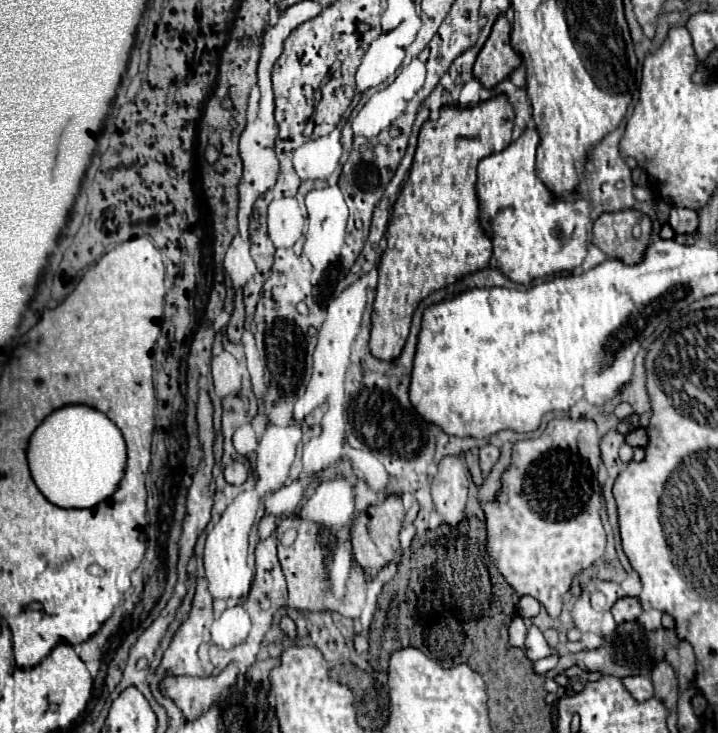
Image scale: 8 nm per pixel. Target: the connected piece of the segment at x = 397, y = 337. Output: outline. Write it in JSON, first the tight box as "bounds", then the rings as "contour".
{"bounds":[369,94,515,360],"contour":[[[497,94],[491,100],[475,106],[443,106],[439,118],[433,122],[433,130],[419,132],[417,150],[409,178],[405,180],[399,198],[393,206],[389,222],[387,248],[379,262],[379,282],[371,315],[369,349],[379,360],[395,360],[409,334],[409,324],[415,308],[431,292],[445,288],[465,274],[483,270],[491,260],[491,240],[485,236],[479,224],[479,200],[477,200],[477,162],[483,156],[499,152],[511,144],[515,112],[505,94]]]}

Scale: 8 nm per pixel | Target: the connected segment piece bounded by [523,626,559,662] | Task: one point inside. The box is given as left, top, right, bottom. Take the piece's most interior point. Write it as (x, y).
(536, 648)

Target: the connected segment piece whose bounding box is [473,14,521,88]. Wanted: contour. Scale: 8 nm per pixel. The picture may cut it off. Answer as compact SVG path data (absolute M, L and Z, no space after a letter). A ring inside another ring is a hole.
M501 14L475 60L473 74L485 88L493 88L521 64L521 56L509 44L509 32L511 24L505 14Z

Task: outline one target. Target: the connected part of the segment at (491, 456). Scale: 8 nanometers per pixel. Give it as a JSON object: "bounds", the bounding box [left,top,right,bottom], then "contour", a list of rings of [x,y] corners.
{"bounds":[479,444,499,476],"contour":[[[487,444],[487,446],[481,448],[481,452],[479,452],[479,460],[481,460],[483,476],[489,474],[491,466],[497,462],[497,458],[499,458],[499,448],[495,448],[495,446],[491,446],[491,444]]]}

